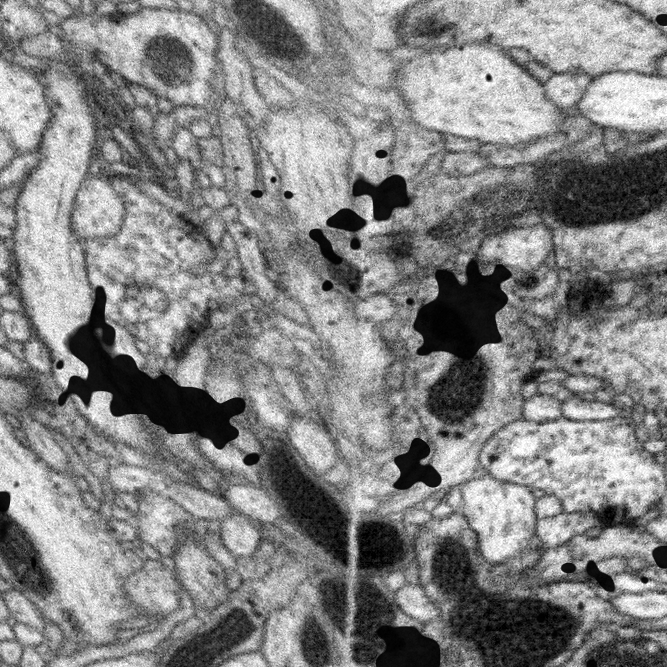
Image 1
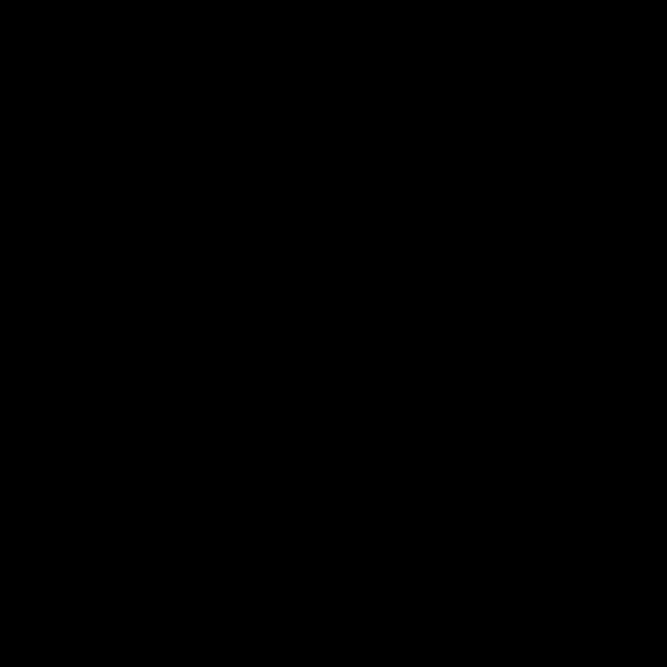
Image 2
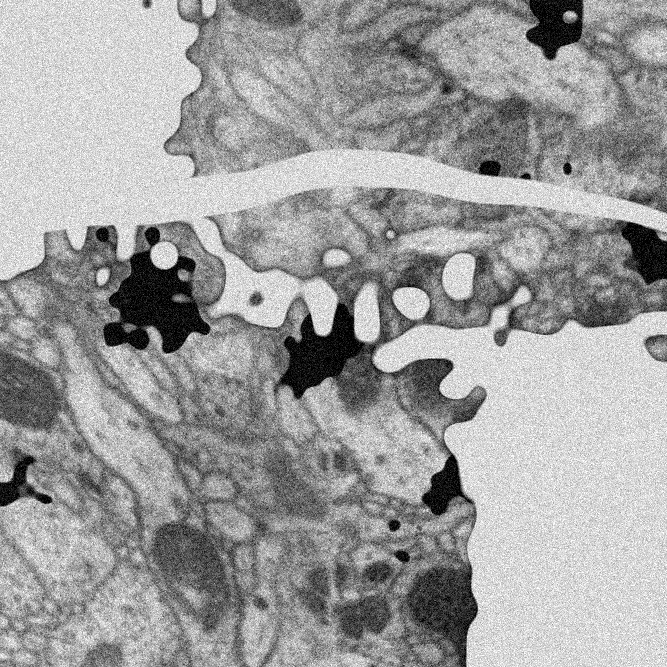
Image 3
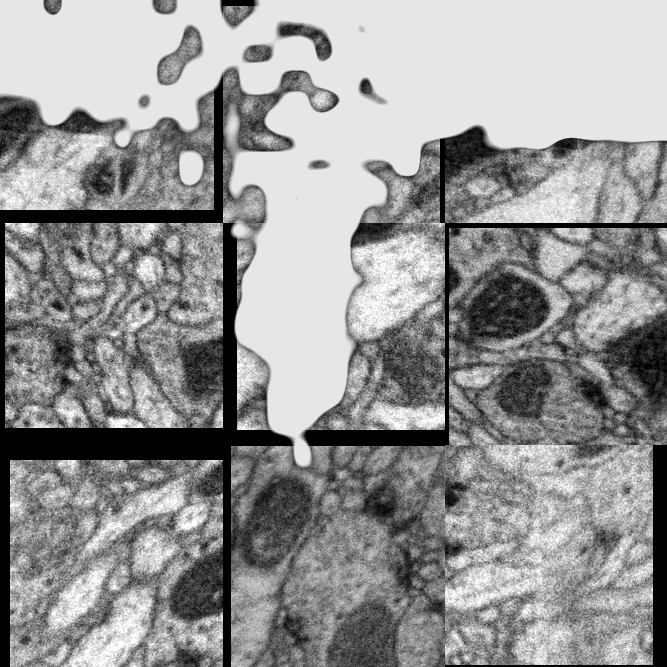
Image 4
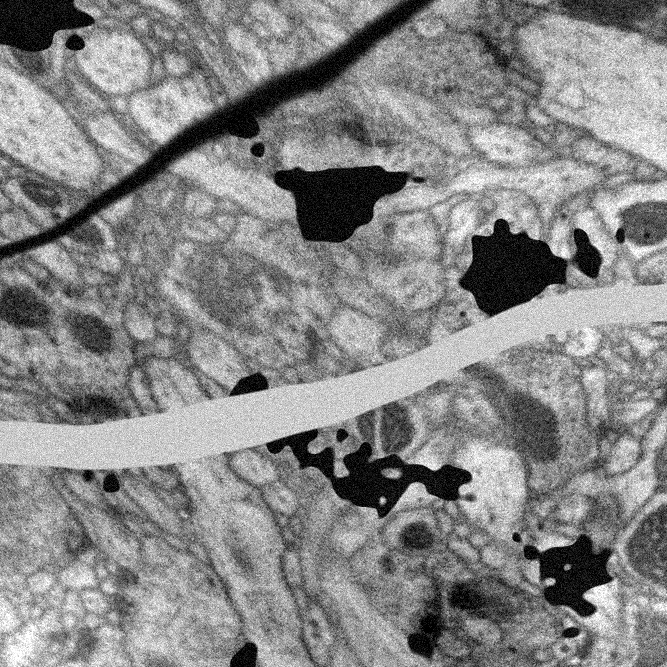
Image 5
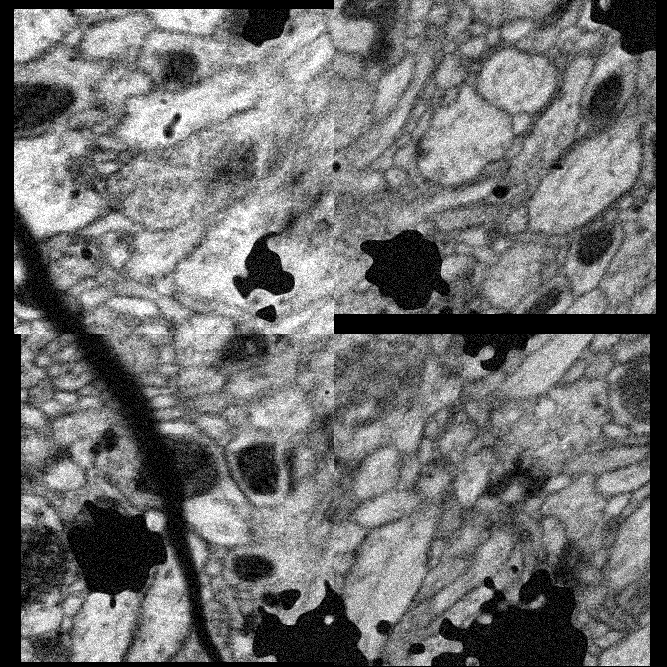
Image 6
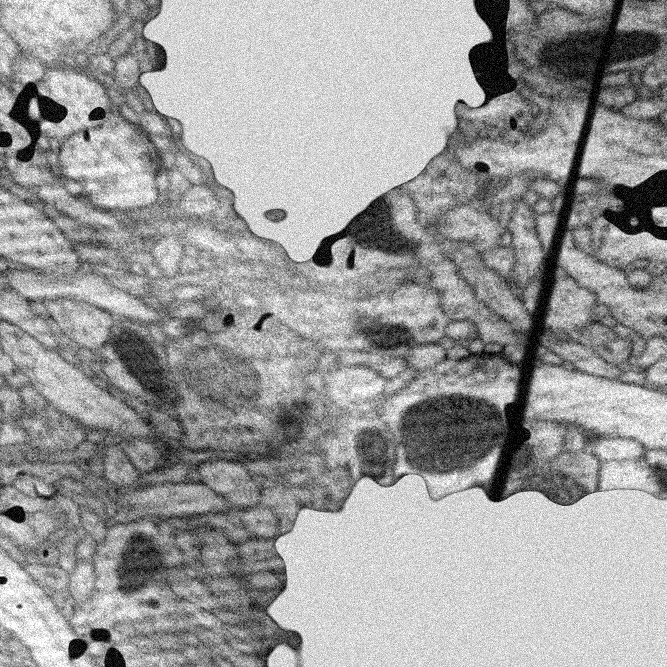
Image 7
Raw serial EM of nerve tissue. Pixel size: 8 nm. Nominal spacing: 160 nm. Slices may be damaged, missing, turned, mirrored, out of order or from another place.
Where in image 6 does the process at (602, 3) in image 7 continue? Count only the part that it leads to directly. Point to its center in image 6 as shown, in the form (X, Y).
(31, 21)

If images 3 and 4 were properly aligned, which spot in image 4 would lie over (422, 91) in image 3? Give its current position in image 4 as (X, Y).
(450, 532)

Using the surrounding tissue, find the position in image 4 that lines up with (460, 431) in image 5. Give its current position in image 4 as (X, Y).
(36, 178)

